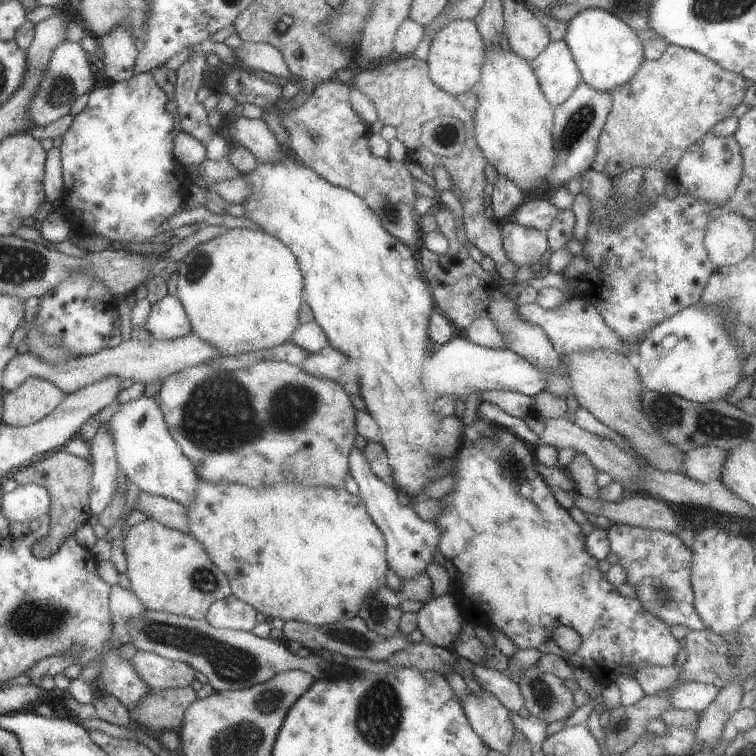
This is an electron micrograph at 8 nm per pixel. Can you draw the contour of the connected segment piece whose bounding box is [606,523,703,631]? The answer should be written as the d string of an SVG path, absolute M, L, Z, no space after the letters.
M610 523L607 527L611 554L617 556L617 564L627 572L627 584L635 589L637 599L646 613L664 622L668 629L675 624L689 631L703 629L697 616L690 585L692 552L683 545L677 535L657 529L646 529L623 523Z

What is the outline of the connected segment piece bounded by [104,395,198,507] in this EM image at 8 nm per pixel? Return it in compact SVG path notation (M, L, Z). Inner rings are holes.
M143 395L136 401L127 401L122 396L117 399L118 409L104 424L112 438L116 469L139 491L168 498L186 507L194 493L198 474L167 430L156 400Z

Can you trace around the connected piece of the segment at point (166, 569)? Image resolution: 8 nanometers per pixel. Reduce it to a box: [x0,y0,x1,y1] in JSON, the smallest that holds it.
[122,518,230,619]

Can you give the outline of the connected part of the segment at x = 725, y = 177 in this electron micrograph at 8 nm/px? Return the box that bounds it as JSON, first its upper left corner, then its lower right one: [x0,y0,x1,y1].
[672,133,742,206]

